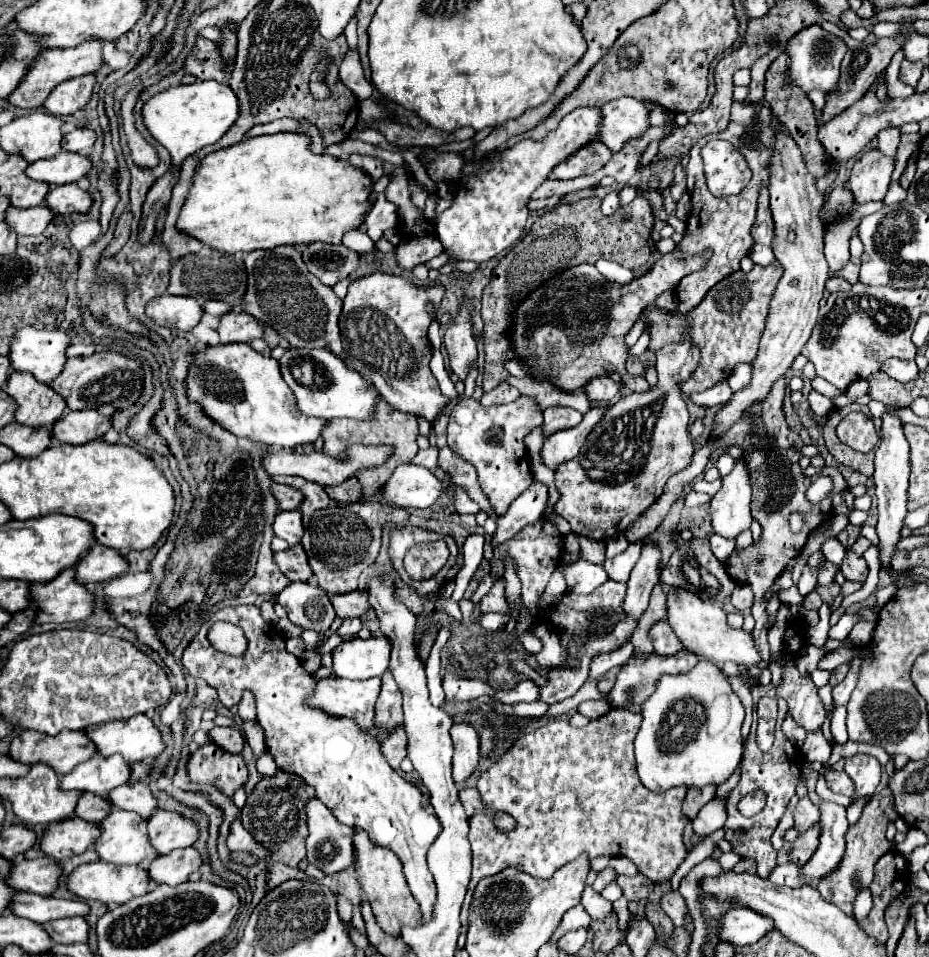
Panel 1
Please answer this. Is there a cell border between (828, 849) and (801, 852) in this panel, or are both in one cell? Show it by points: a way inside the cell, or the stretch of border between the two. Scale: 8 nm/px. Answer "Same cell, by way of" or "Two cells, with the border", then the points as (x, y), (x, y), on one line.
Two cells, with the border (802, 867), (805, 864), (807, 864), (807, 862), (809, 862), (810, 857), (813, 857), (813, 854), (817, 851), (818, 841), (821, 837), (820, 821)

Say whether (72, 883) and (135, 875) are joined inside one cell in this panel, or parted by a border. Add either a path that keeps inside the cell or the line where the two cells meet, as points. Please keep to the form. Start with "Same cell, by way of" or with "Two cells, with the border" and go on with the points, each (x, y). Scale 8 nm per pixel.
Same cell, by way of (104, 883)

